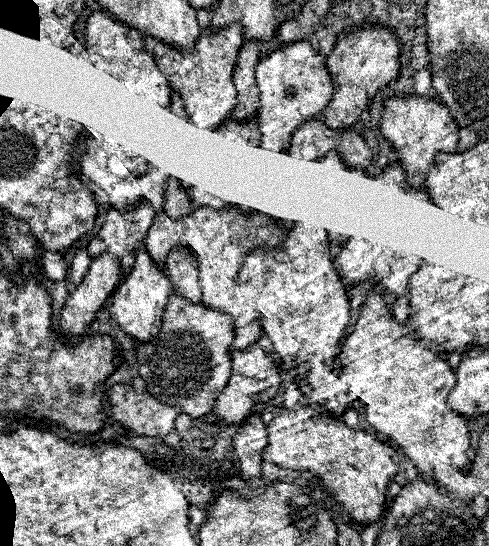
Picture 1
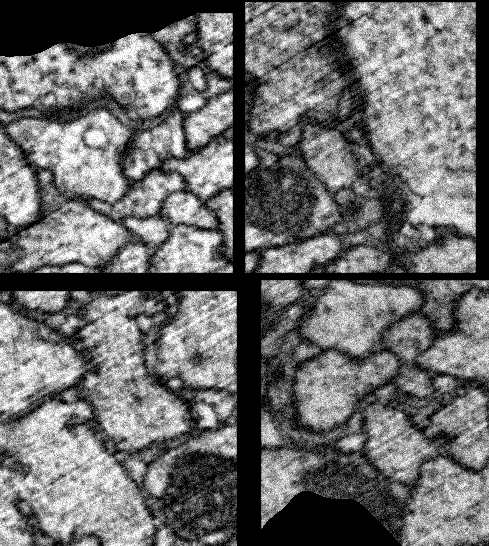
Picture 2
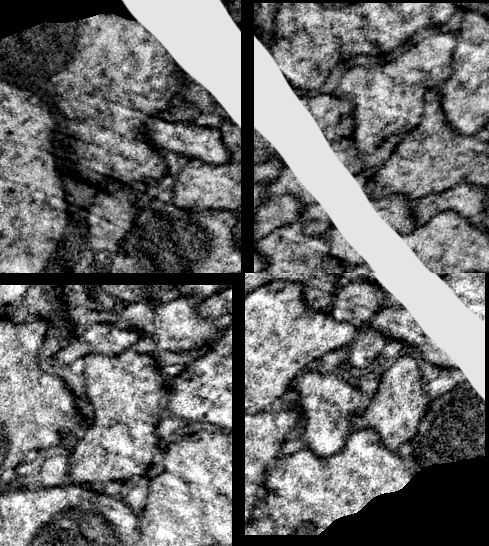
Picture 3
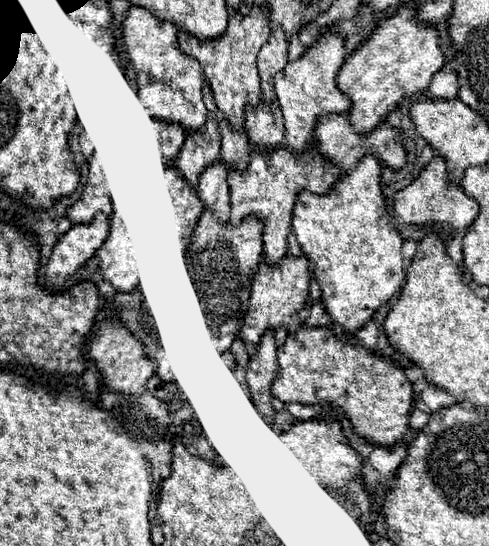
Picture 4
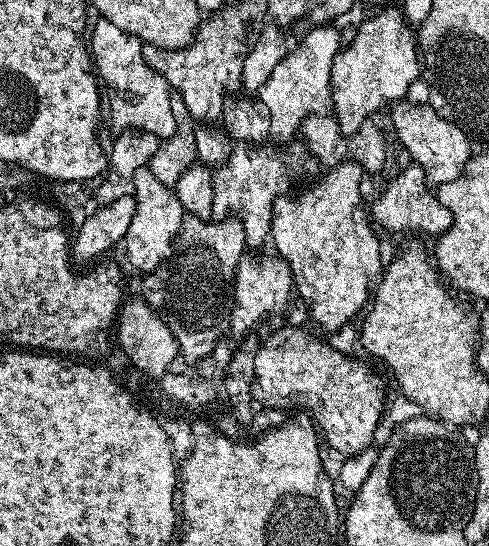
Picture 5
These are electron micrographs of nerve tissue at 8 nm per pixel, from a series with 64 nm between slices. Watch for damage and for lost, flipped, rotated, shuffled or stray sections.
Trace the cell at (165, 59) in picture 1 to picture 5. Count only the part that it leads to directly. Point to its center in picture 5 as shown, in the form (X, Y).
(215, 62)

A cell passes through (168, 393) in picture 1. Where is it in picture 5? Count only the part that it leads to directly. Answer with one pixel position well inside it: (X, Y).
(193, 290)

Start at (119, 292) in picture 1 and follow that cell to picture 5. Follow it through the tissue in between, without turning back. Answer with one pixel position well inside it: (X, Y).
(151, 238)

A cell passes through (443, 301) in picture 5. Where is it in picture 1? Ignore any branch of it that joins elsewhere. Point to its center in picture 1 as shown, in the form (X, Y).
(400, 387)

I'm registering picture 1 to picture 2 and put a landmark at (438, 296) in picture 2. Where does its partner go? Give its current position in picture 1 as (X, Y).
(251, 215)

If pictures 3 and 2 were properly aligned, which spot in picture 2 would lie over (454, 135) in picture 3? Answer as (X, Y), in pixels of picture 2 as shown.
(27, 217)

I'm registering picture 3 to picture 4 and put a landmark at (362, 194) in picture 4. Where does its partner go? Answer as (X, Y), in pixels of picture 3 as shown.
(324, 336)

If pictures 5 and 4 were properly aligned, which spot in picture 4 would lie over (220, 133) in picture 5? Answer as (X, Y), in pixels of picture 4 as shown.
(242, 121)

